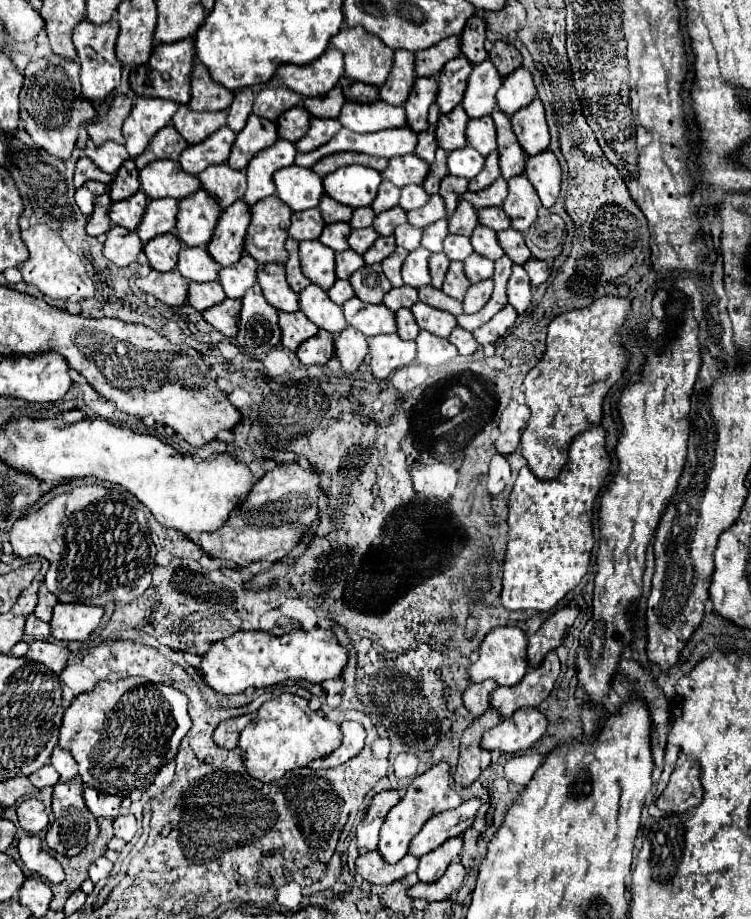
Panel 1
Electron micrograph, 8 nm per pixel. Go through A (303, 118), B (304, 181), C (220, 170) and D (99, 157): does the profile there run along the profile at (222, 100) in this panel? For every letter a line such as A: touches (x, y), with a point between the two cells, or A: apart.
A: apart
B: apart
C: apart
D: apart

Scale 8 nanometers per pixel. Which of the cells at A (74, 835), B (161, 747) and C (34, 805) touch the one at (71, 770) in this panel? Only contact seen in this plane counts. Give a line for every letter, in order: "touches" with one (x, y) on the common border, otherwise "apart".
A: touches (68, 780)
B: touches (71, 756)
C: apart

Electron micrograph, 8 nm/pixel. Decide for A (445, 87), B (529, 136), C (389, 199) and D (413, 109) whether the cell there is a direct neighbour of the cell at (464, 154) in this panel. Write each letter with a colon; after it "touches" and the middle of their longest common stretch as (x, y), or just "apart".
A: apart
B: apart
C: apart
D: apart

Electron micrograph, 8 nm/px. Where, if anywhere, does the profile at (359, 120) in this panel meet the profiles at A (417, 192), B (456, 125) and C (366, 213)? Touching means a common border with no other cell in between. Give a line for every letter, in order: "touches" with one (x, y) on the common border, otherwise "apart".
A: apart
B: apart
C: apart

